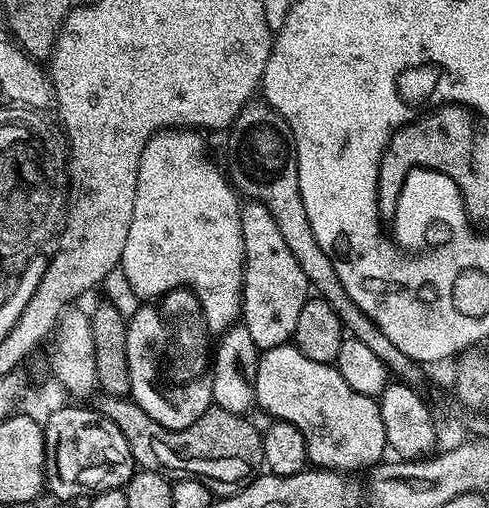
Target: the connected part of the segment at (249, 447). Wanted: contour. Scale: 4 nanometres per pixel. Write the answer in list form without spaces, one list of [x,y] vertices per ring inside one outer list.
[[[107,396],[105,400],[100,405],[101,412],[112,419],[116,427],[120,427],[124,439],[128,439],[132,455],[142,469],[199,477],[208,481],[214,479],[224,483],[242,483],[255,474],[254,467],[262,460],[262,433],[252,422],[246,421],[250,419],[241,413],[211,407],[204,411],[204,415],[200,415],[200,419],[196,419],[196,423],[192,423],[192,427],[169,429],[160,427],[152,415],[144,415],[144,411],[129,396]]]

